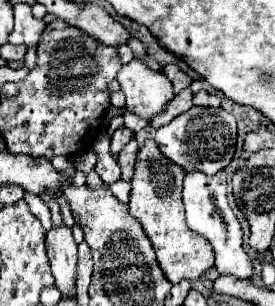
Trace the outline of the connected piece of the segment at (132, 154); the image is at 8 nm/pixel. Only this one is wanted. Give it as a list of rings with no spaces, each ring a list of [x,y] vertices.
[[[132,137],[132,141],[120,151],[118,155],[118,165],[122,167],[122,179],[130,181],[134,175],[134,163],[136,163],[136,155],[138,155],[138,143]]]

